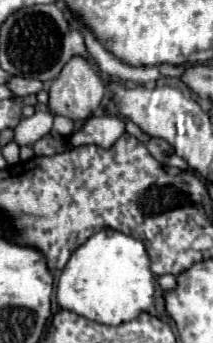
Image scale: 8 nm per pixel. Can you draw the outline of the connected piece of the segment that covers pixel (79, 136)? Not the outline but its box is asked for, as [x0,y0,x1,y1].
[69,117,125,149]

